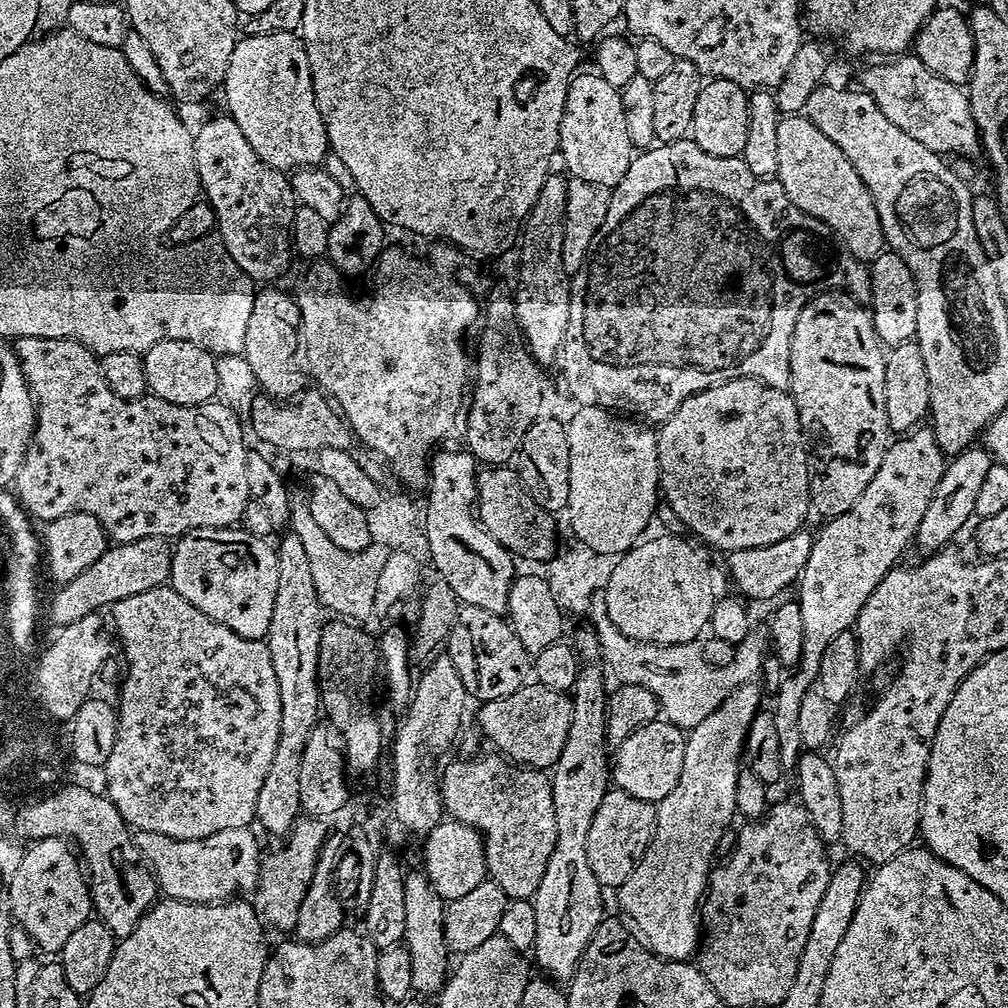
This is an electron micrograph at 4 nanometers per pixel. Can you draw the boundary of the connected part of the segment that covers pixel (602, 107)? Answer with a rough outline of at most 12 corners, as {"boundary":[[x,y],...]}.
{"boundary":[[573,75],[560,112],[563,171],[616,187],[634,155],[620,89]]}

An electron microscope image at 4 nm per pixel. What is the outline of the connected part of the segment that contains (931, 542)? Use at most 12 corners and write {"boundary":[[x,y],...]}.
{"boundary":[[969,446],[945,463],[914,544],[953,543],[993,462]]}

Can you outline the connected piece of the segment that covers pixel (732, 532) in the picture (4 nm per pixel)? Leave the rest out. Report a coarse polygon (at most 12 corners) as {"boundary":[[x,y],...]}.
{"boundary":[[725,380],[654,436],[668,508],[724,554],[809,515],[787,391]]}

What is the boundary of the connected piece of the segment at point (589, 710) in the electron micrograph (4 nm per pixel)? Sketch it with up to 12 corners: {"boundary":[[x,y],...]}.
{"boundary":[[582,667],[530,897],[540,968],[575,969],[602,888],[581,836],[610,784],[606,680]]}

